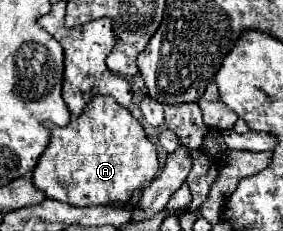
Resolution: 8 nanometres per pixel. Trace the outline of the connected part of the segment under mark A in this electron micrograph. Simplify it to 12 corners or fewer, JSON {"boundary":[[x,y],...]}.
{"boundary":[[94,95],[34,169],[48,199],[130,201],[158,173],[156,145]]}

